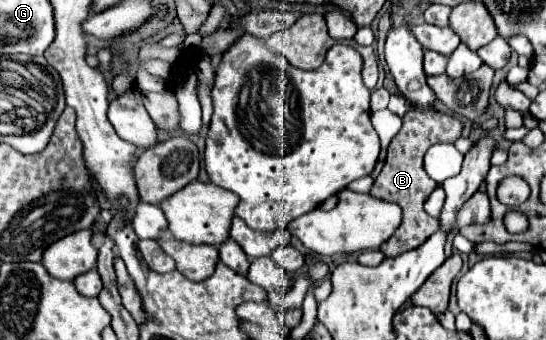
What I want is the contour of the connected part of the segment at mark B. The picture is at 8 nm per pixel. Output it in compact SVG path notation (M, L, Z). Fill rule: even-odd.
M411 108L405 112L403 126L397 132L397 136L391 140L385 166L371 188L373 198L395 202L403 210L403 222L399 224L395 234L383 246L379 246L379 250L385 254L385 258L393 258L407 250L419 248L419 244L423 244L423 240L427 240L427 236L431 236L431 232L435 232L435 228L439 228L439 220L429 216L423 210L425 200L437 188L435 180L431 180L423 168L423 156L433 144L455 142L459 136L461 136L461 120L457 120L449 114L441 114L435 110L427 112L427 110L417 110L417 108Z

